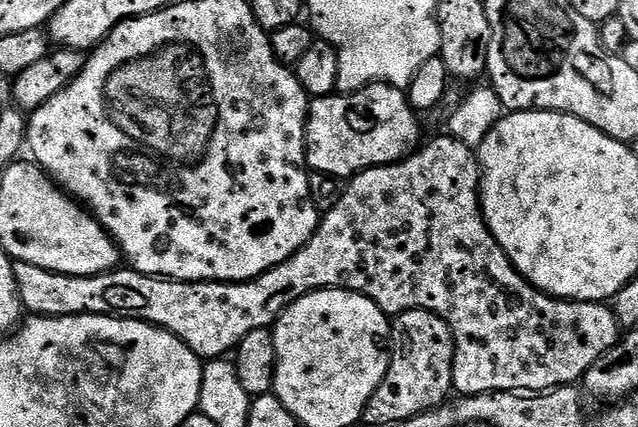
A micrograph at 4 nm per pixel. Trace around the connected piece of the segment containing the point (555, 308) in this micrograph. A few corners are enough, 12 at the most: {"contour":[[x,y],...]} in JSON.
{"contour":[[441,134],[242,283],[16,263],[25,312],[235,352],[311,291],[432,311],[457,396],[576,385],[622,338],[490,233]]}

